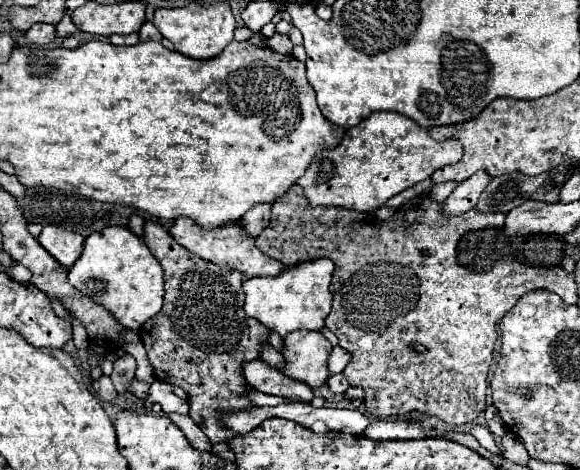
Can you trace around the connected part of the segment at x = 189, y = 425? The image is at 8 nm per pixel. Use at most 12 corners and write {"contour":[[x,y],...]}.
{"contour":[[179,413],[167,417],[185,433],[195,449],[211,451],[211,443],[201,427]]}

